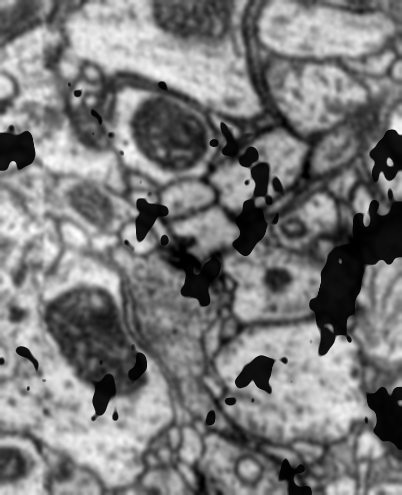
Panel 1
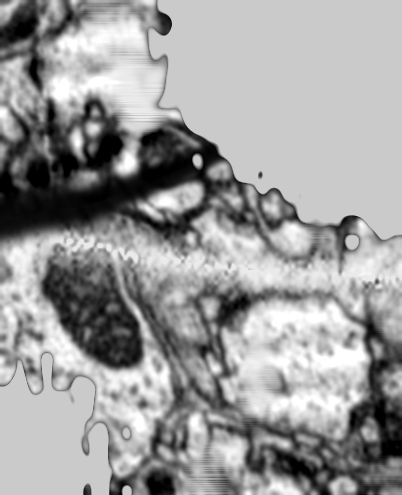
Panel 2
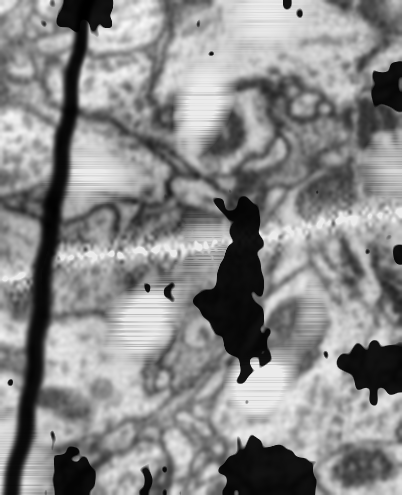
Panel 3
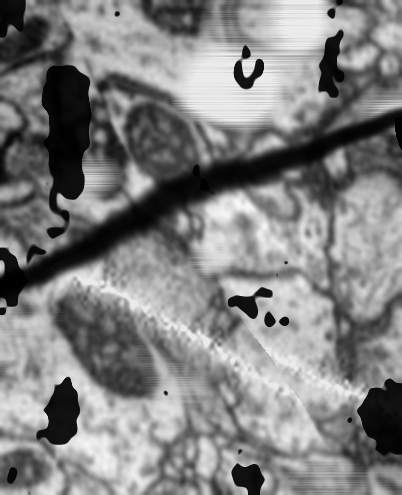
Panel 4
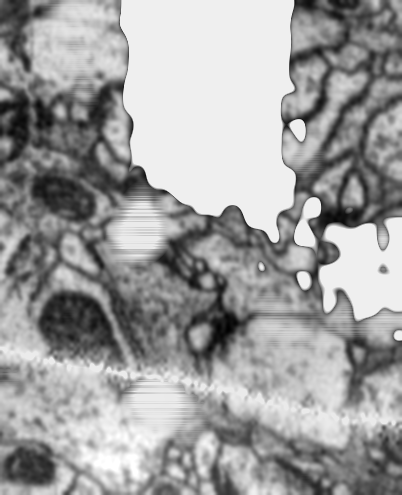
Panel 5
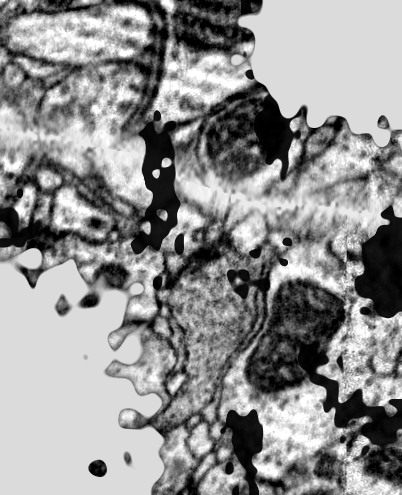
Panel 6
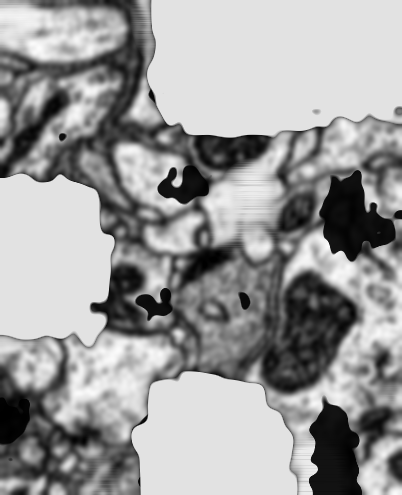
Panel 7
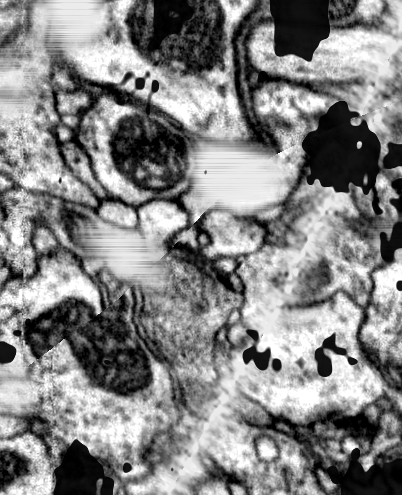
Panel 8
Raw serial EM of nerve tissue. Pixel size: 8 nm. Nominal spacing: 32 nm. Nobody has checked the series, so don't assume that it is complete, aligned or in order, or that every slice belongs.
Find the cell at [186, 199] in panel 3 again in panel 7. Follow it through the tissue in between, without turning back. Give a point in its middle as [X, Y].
[223, 201]

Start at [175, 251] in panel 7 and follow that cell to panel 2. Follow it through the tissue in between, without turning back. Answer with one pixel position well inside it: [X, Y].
[180, 200]

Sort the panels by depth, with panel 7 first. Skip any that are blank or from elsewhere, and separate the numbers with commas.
7, 8, 6, 1, 4, 2, 5, 3

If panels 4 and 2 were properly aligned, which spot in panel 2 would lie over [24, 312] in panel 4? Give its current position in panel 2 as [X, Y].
[10, 274]

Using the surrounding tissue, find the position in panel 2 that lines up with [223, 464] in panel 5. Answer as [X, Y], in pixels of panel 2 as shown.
[217, 450]

